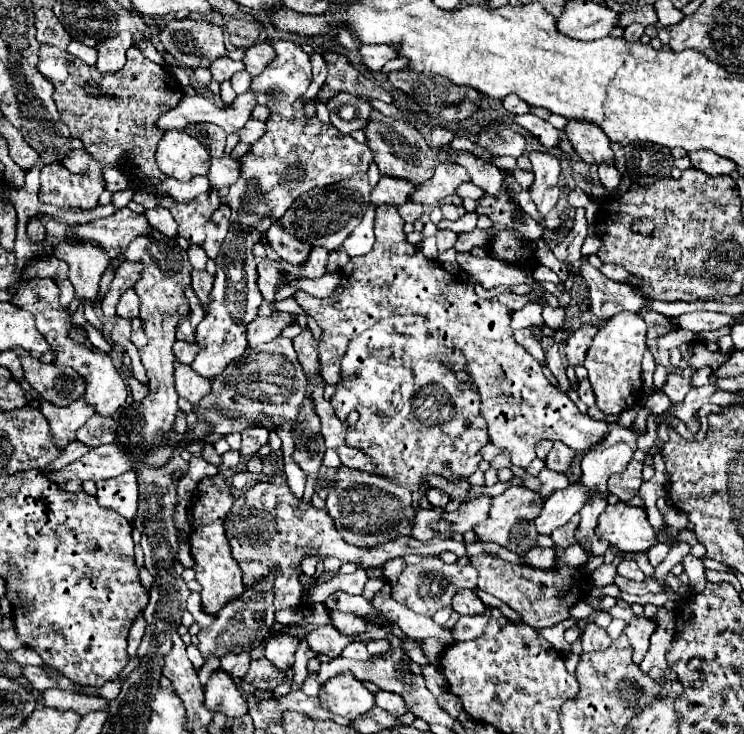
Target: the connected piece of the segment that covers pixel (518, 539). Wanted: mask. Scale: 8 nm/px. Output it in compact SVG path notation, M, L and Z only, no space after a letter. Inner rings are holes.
M511 486L509 490L505 490L503 494L493 498L489 520L477 524L473 530L481 542L495 542L495 544L509 548L515 554L525 554L529 550L527 548L529 546L529 532L531 534L535 532L533 520L535 520L535 516L539 516L543 504L545 504L545 500L543 500L543 496L539 496L539 492L533 492L525 486ZM523 534L527 534L527 536L523 536Z

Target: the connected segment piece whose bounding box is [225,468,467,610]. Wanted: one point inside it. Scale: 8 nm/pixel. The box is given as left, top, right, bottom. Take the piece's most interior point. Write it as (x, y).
(268, 527)

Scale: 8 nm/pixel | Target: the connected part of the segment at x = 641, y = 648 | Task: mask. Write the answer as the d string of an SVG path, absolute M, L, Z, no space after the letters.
M639 618L637 622L627 624L625 634L627 634L627 638L629 638L631 646L633 646L633 660L635 660L635 664L641 664L643 656L647 654L649 638L653 636L655 630L657 630L657 624L649 622L649 620L643 620L643 618Z

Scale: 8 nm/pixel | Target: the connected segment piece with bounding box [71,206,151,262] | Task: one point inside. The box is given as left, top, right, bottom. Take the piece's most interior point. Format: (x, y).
(113, 233)

